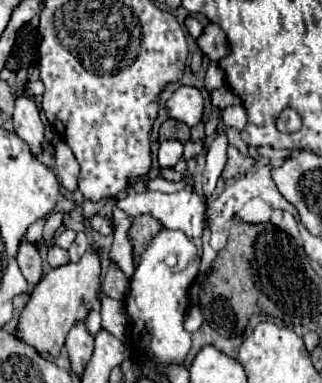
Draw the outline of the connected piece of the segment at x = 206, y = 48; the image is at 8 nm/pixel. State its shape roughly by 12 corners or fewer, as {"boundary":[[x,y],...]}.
{"boundary":[[206,24],[196,44],[214,62],[230,52],[218,24]]}

